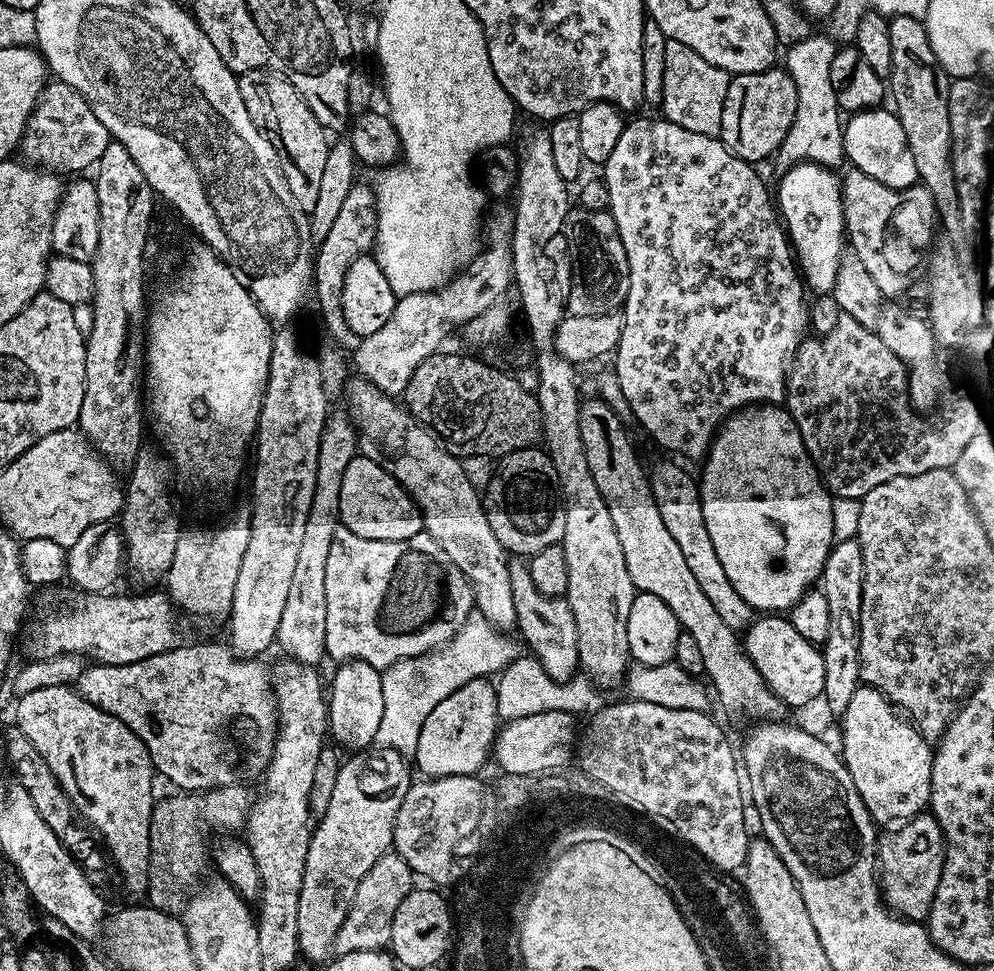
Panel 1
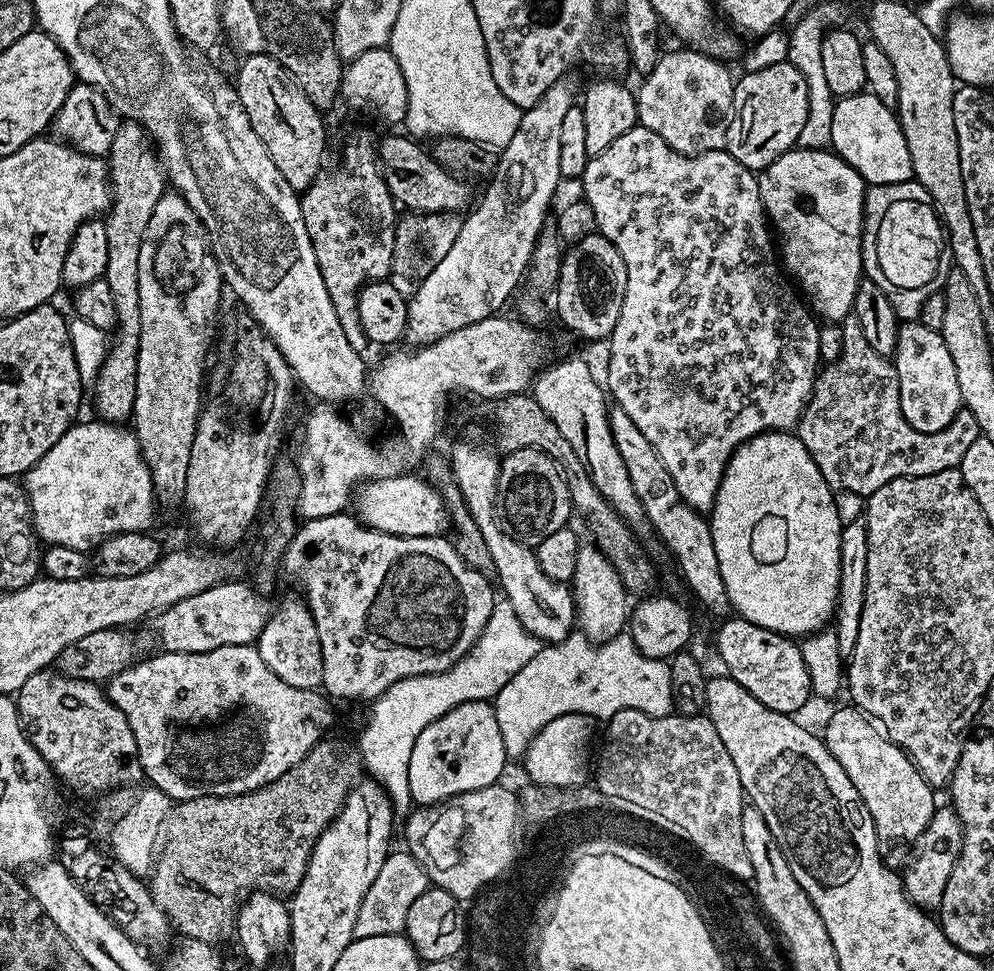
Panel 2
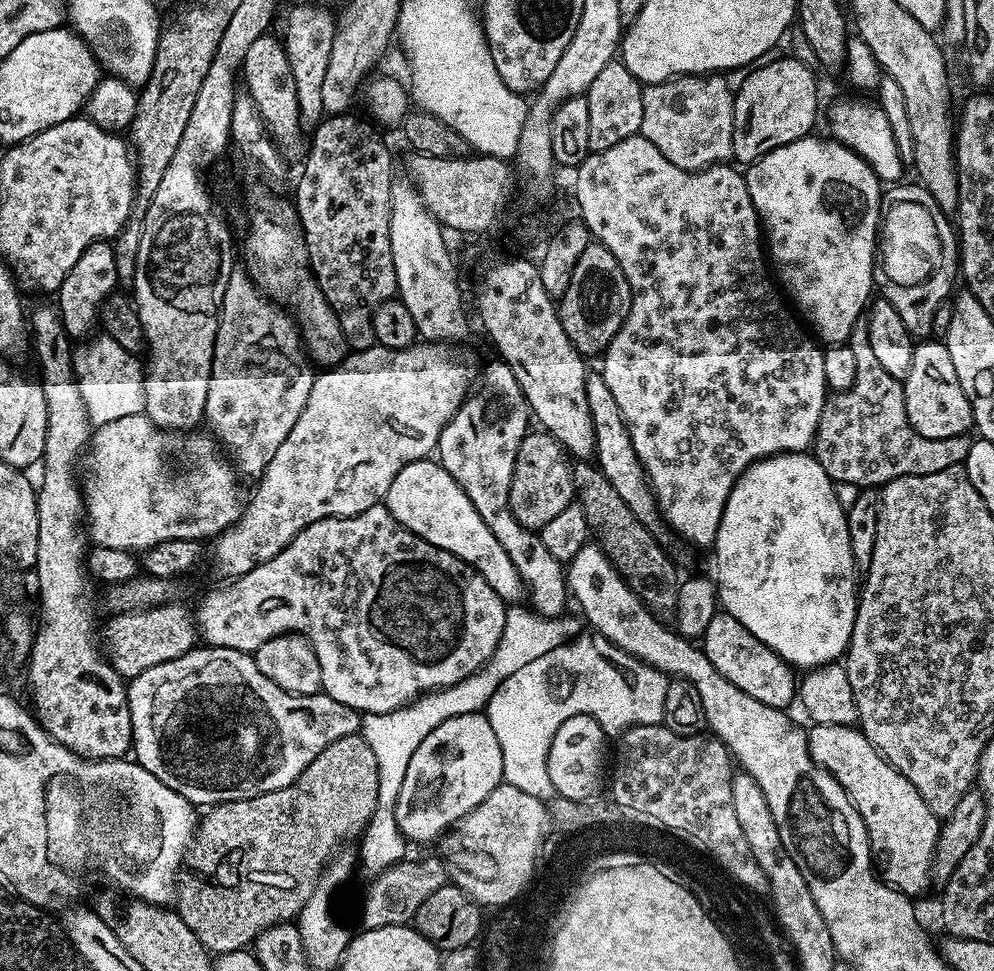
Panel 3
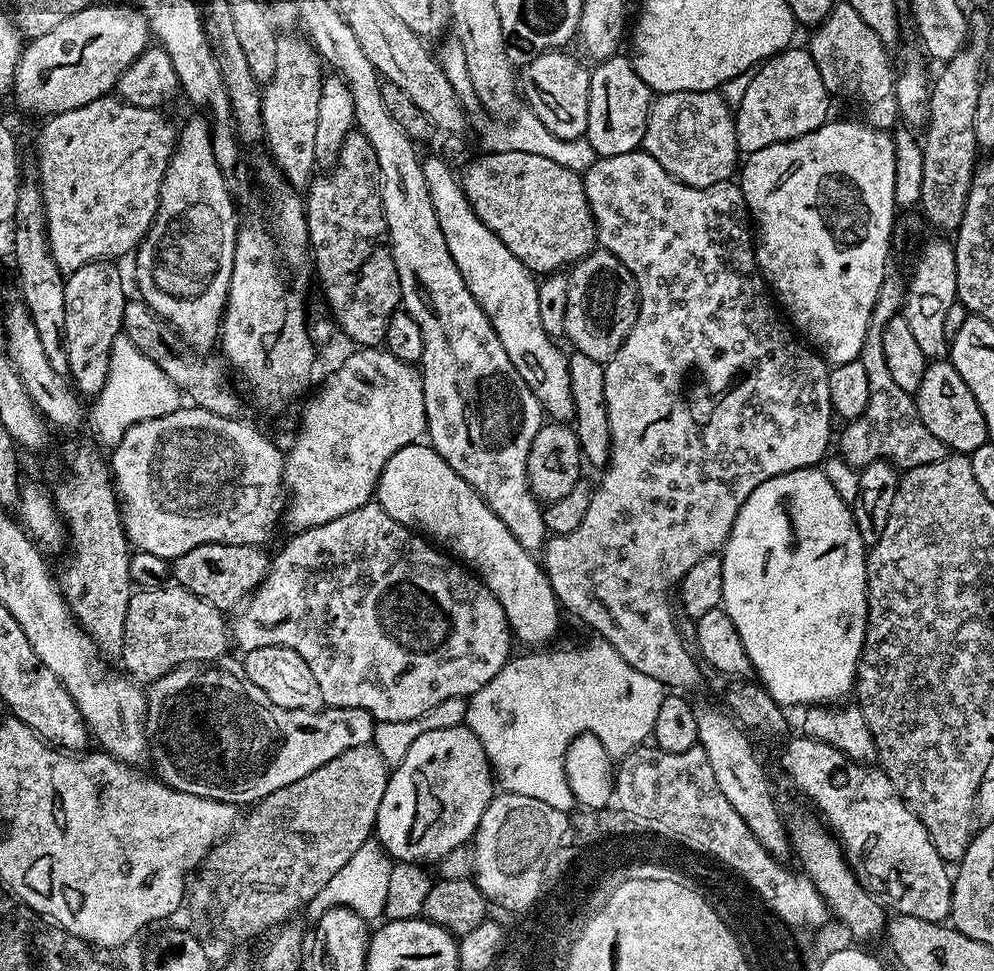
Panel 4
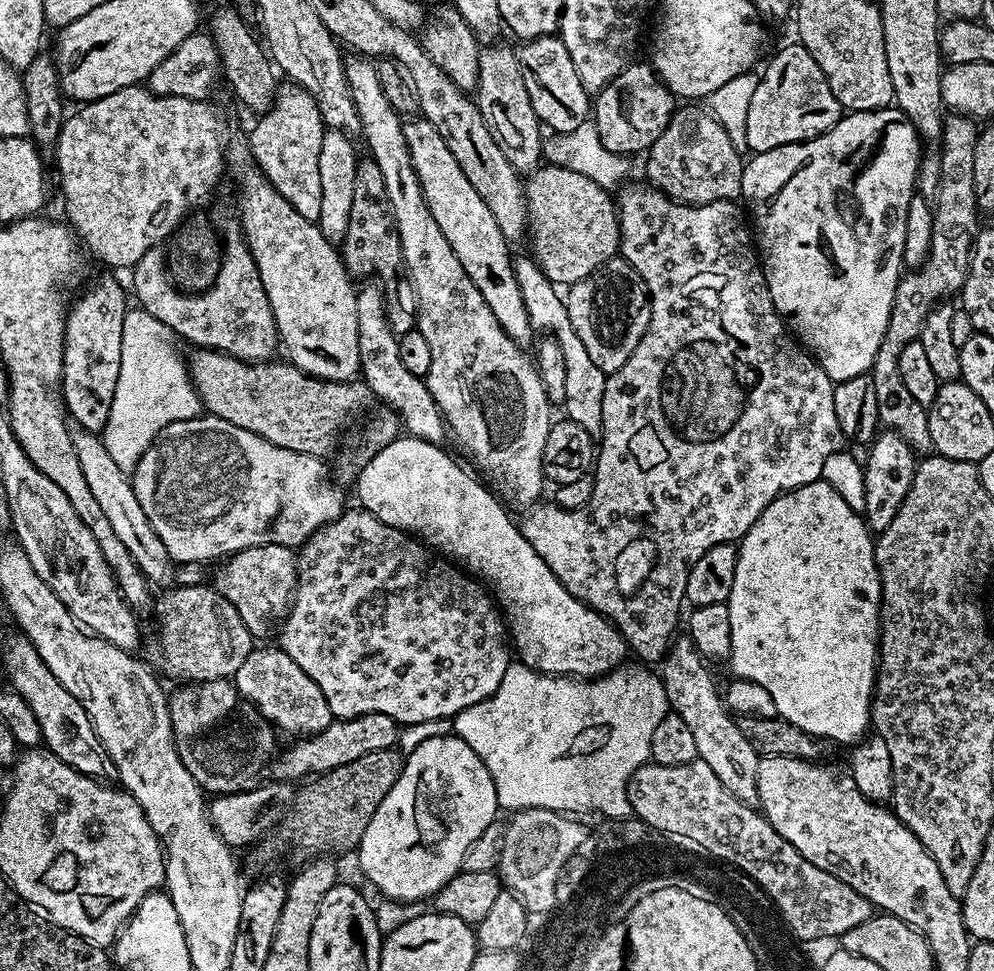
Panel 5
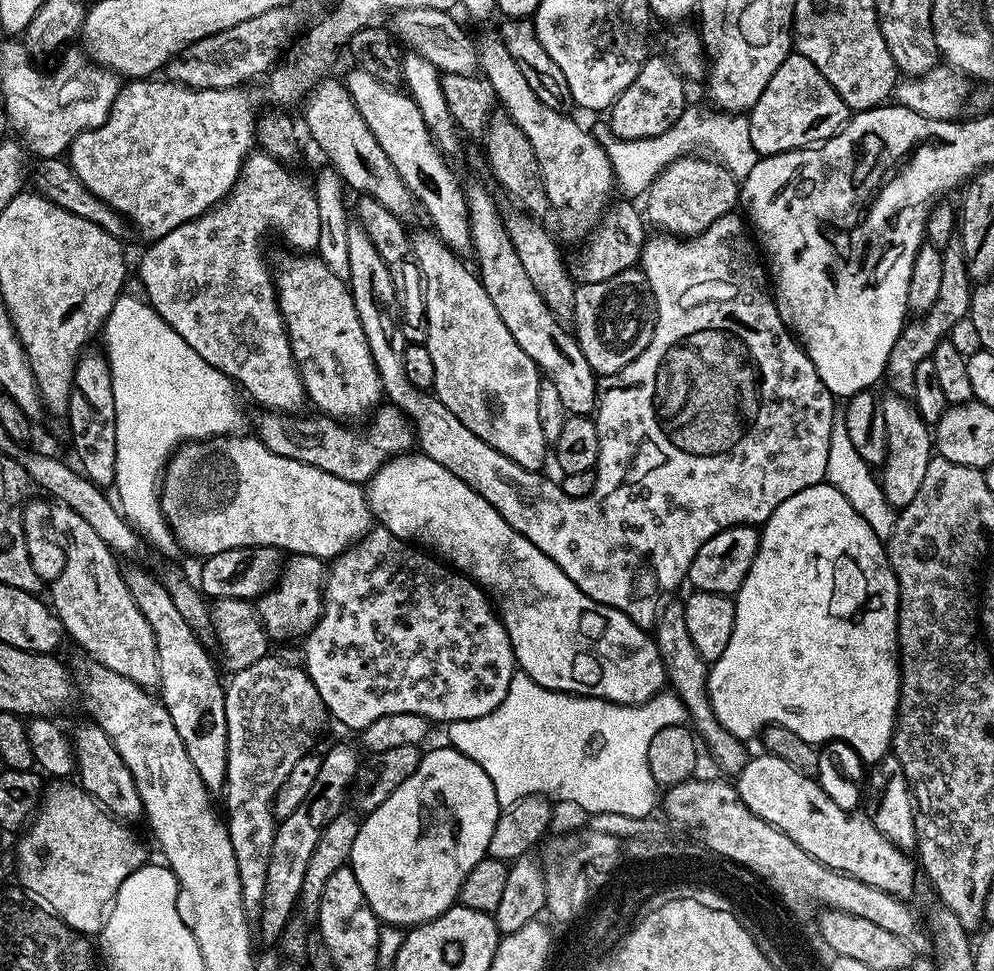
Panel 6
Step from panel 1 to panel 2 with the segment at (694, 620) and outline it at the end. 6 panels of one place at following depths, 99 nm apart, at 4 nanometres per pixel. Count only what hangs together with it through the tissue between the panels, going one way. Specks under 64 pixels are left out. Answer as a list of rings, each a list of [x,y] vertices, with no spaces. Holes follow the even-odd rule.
[[[576,356],[550,364],[537,375],[530,388],[531,395],[536,397],[538,406],[542,406],[542,410],[546,410],[546,414],[554,418],[554,426],[562,430],[562,438],[570,442],[574,454],[582,458],[582,466],[586,466],[594,486],[598,486],[598,494],[602,494],[602,498],[610,502],[612,509],[632,527],[633,532],[643,533],[642,530],[648,528],[648,519],[642,510],[638,494],[634,494],[634,486],[630,483],[630,476],[626,474],[626,464],[622,462],[622,456],[614,446],[614,436],[610,434],[608,421],[610,404],[601,381],[599,384],[591,366]]]

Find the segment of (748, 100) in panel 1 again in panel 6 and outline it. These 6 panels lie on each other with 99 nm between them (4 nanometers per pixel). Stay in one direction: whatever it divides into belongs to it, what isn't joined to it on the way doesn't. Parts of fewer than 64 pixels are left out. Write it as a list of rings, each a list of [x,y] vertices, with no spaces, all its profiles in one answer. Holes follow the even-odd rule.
[[[789,52],[786,62],[774,70],[774,78],[766,82],[766,90],[747,113],[750,126],[750,142],[754,142],[757,157],[773,156],[795,148],[810,148],[823,144],[835,132],[839,132],[850,119],[846,102],[822,78],[818,66],[801,52]]]

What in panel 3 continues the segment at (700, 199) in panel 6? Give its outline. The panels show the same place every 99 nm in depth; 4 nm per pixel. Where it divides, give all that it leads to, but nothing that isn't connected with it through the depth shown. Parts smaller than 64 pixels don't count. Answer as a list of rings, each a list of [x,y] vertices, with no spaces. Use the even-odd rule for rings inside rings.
[[[720,74],[683,75],[650,84],[642,94],[642,126],[639,135],[645,136],[674,166],[698,172],[711,164],[723,164],[733,159],[734,146],[734,94]]]

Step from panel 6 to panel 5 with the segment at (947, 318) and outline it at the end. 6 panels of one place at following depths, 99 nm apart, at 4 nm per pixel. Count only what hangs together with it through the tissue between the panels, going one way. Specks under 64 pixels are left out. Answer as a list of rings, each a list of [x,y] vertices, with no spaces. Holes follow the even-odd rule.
[[[948,114],[943,117],[944,139],[940,141],[939,157],[942,162],[942,174],[938,181],[938,198],[931,205],[934,218],[934,232],[930,234],[930,250],[928,257],[924,259],[924,265],[915,270],[903,273],[894,290],[894,306],[890,310],[890,322],[886,326],[886,334],[882,338],[882,346],[878,346],[878,354],[874,354],[872,371],[870,373],[874,382],[874,394],[878,394],[878,418],[881,425],[889,432],[896,432],[917,454],[928,454],[933,451],[930,438],[930,422],[928,421],[929,409],[922,407],[915,398],[906,390],[902,382],[902,374],[898,374],[898,358],[902,355],[902,349],[912,340],[919,337],[920,331],[928,312],[942,298],[948,298],[951,292],[959,293],[964,287],[968,277],[968,267],[972,261],[972,245],[976,242],[978,223],[978,209],[974,198],[974,146],[978,135],[978,124],[971,116],[963,114]]]

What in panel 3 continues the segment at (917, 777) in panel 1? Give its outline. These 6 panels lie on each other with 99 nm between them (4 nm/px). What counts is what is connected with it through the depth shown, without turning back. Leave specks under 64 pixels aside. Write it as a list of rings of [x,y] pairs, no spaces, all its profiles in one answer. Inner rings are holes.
[[[812,724],[807,729],[808,749],[819,768],[824,768],[840,783],[850,802],[858,810],[862,822],[868,831],[868,840],[872,844],[872,863],[874,871],[885,884],[897,888],[905,896],[919,898],[928,888],[930,873],[936,855],[936,839],[940,833],[941,817],[933,814],[922,802],[922,794],[882,758],[882,754],[866,738],[859,727],[851,724]]]

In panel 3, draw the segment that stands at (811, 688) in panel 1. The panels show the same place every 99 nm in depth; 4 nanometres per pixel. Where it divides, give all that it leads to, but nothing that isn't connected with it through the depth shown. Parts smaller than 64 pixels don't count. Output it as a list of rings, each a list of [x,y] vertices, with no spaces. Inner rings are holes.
[[[718,610],[714,618],[710,618],[710,626],[706,626],[702,637],[702,647],[706,658],[710,658],[710,666],[714,666],[722,678],[734,682],[738,690],[750,694],[750,698],[781,710],[787,709],[787,704],[797,699],[797,673],[777,652],[770,650],[770,646],[758,642],[758,638],[754,638],[754,634],[750,634],[750,630],[728,612]]]

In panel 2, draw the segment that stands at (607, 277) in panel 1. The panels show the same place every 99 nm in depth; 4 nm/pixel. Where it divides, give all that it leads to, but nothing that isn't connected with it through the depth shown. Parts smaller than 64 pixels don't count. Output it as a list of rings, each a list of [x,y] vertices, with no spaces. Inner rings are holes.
[[[595,230],[589,231],[587,236],[575,241],[569,248],[572,249],[569,252],[567,249],[560,261],[560,277],[554,293],[556,312],[574,335],[584,340],[607,341],[618,322],[618,314],[622,314],[622,298],[626,294],[626,266],[622,262],[622,254],[618,254],[616,247]]]

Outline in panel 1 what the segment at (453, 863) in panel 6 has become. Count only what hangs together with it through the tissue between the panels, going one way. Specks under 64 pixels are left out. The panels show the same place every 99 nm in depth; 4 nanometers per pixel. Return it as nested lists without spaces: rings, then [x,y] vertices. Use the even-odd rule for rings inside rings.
[[[483,676],[467,681],[434,710],[422,723],[418,746],[414,753],[416,764],[428,778],[448,775],[475,776],[494,752],[496,734],[502,721],[498,710],[497,685]]]

